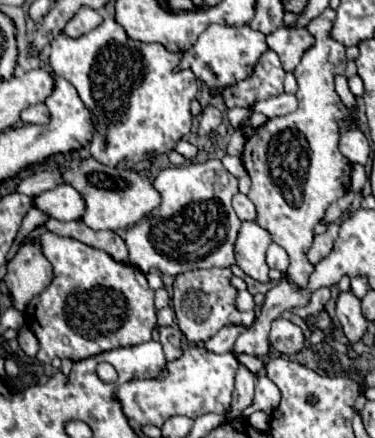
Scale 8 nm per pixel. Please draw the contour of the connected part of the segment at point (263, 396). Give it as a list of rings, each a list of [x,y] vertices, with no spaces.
[[[261,376],[261,378],[257,378],[257,386],[255,386],[255,404],[251,408],[247,408],[245,416],[251,416],[255,410],[273,414],[273,410],[279,406],[279,400],[281,400],[279,388],[267,376]]]

